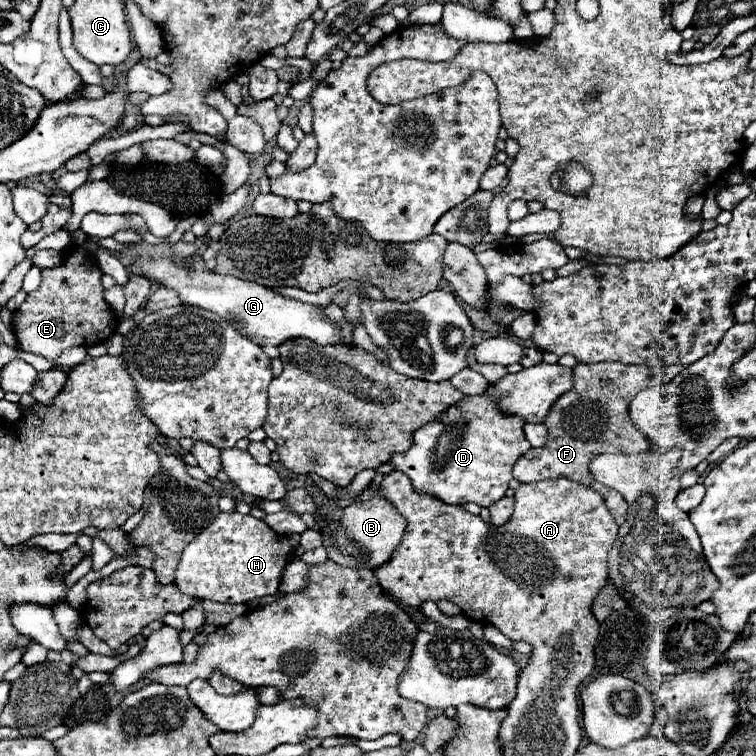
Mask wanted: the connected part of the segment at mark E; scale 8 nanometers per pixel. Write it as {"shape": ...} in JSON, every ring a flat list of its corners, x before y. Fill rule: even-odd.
{"shape":[[76,246,66,250,66,258,58,268,42,270,38,290,30,292,22,306,12,314,14,334,24,352,58,360,72,346,94,346,106,342,118,326,118,316,102,296,102,272,94,256,78,252]]}

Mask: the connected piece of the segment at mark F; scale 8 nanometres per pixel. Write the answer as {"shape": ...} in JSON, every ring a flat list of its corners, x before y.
{"shape":[[598,362,598,364,576,364,574,366,574,388,554,402,544,424,548,428,548,442,542,448,530,448,516,464,514,478,522,484,542,482,550,478,570,478,596,490,606,502,608,512,614,516,616,524,626,520,626,500,618,498,618,492,602,486,588,470,594,456,602,452,616,454,638,454,648,448,648,440,634,428,628,416,628,406,632,398,650,386,666,384,678,376,682,366,662,366,654,368,648,364,620,364,620,362]]}

